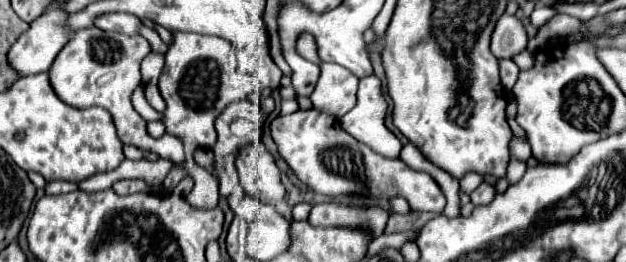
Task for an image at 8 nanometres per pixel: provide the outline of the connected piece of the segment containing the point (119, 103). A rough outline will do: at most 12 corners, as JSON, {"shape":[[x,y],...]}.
{"shape":[[78,30],[50,68],[74,108],[106,108],[122,144],[184,162],[132,106],[150,44]]}

